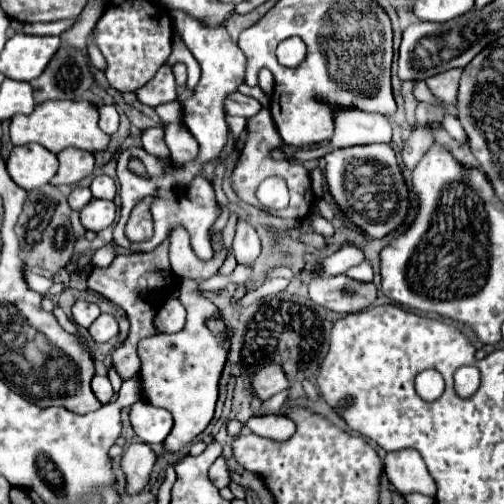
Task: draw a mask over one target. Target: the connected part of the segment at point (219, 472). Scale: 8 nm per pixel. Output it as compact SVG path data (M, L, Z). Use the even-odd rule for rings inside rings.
M219 457L219 459L211 465L211 469L209 469L209 479L213 481L213 485L215 485L217 489L223 489L223 487L227 487L227 485L231 483L231 479L229 479L229 469L227 469L223 457Z

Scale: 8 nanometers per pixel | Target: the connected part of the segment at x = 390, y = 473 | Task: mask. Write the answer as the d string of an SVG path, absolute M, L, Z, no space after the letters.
M417 449L391 451L385 457L385 473L399 495L435 495L435 481Z

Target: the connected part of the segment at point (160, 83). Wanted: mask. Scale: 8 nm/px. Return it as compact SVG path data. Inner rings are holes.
M163 65L153 77L153 81L149 81L145 87L137 91L137 97L141 99L141 103L151 105L151 107L177 100L177 84L171 65Z

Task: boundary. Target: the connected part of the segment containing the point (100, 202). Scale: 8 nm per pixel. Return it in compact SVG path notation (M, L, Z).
M91 199L81 209L81 223L87 231L103 231L115 221L115 203L107 199Z

